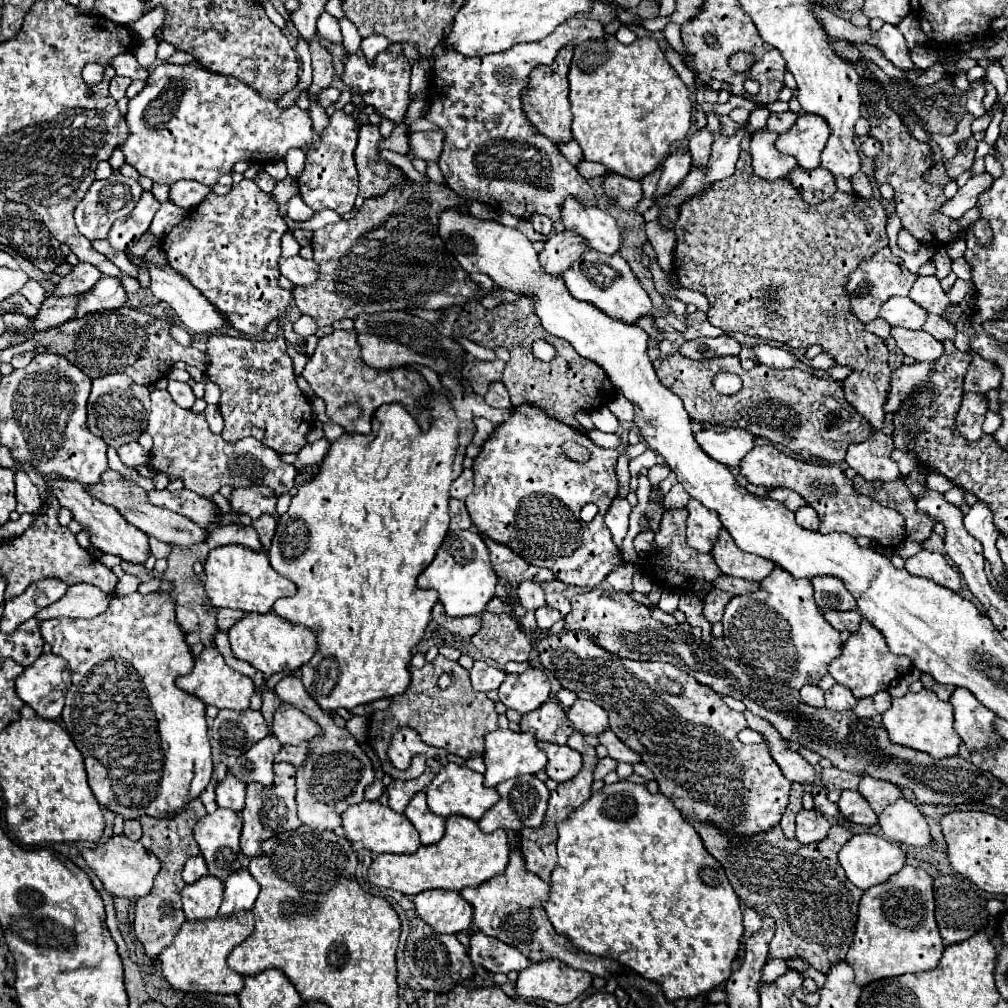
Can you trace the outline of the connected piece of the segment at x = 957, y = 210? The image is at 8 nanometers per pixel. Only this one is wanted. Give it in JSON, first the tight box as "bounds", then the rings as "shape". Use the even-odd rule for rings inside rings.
{"bounds":[940,173,992,219],"shape":[[[988,173],[970,177],[968,183],[966,183],[962,189],[958,189],[958,193],[956,193],[952,199],[948,199],[946,205],[940,207],[940,211],[942,211],[946,217],[950,217],[950,219],[960,219],[968,209],[972,209],[972,207],[976,205],[978,195],[988,189],[988,185],[992,183],[990,177],[992,177],[992,175],[988,175]]]}

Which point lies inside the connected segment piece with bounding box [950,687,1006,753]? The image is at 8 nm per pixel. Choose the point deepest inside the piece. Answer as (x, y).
(974, 723)

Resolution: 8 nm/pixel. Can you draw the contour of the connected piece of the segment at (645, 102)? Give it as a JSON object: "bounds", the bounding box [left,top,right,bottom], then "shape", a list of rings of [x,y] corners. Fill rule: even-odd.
{"bounds":[568,35,692,181],"shape":[[[604,35],[598,41],[584,41],[574,49],[568,81],[574,141],[582,147],[586,161],[602,163],[612,173],[640,181],[664,163],[674,141],[684,139],[692,127],[692,89],[682,83],[654,39],[644,37],[624,45],[614,35]]]}

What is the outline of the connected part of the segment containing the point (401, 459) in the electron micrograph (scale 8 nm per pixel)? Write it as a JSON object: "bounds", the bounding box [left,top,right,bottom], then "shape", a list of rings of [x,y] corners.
{"bounds":[268,375,510,713],"shape":[[[442,375],[442,385],[446,387],[446,393],[438,395],[432,391],[432,397],[428,399],[428,407],[432,409],[432,427],[430,431],[422,433],[418,429],[418,423],[414,421],[414,417],[406,411],[404,405],[398,403],[390,403],[390,405],[382,405],[378,407],[378,411],[374,413],[372,419],[372,431],[368,435],[358,435],[358,433],[344,433],[338,441],[332,443],[328,455],[322,461],[320,473],[306,485],[302,485],[296,493],[296,497],[292,497],[290,509],[278,519],[278,527],[276,527],[276,535],[272,539],[272,547],[268,551],[268,559],[270,565],[286,579],[294,581],[298,587],[298,593],[294,597],[286,597],[286,599],[278,599],[274,603],[274,611],[276,615],[280,615],[286,621],[298,623],[308,627],[310,631],[314,631],[316,639],[318,639],[318,651],[316,655],[302,667],[300,671],[300,679],[304,689],[308,691],[308,695],[328,713],[334,713],[336,709],[344,707],[348,711],[352,711],[358,705],[366,705],[384,697],[394,697],[398,693],[404,693],[408,689],[410,683],[410,659],[412,659],[412,651],[414,647],[424,639],[426,627],[432,619],[432,607],[438,601],[434,591],[420,591],[416,587],[416,577],[432,563],[438,547],[444,541],[444,535],[448,531],[448,499],[450,499],[450,485],[456,477],[460,477],[462,473],[462,461],[464,461],[464,451],[472,439],[474,433],[474,425],[472,425],[472,417],[484,417],[490,419],[494,425],[502,423],[506,417],[510,417],[508,409],[494,409],[490,405],[486,405],[484,397],[480,395],[462,395],[462,389],[458,385],[458,381],[452,375]]]}

